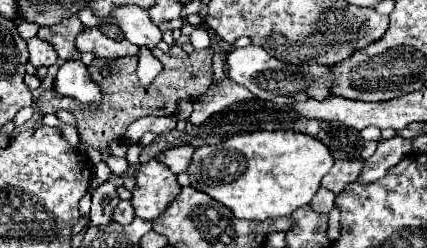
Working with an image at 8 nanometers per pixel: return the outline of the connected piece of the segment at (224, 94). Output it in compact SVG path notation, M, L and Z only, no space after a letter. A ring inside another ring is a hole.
M198 24L198 28L202 30L208 30L208 34L211 38L211 48L214 50L213 56L213 78L212 85L208 88L208 92L204 96L200 96L198 100L194 100L194 112L190 114L190 120L194 126L202 124L208 116L224 110L226 106L232 106L232 104L238 104L238 102L244 102L244 100L252 100L256 98L254 94L250 94L246 88L234 84L230 78L226 78L223 70L223 56L224 50L220 48L220 38L216 36L216 32L206 24Z

